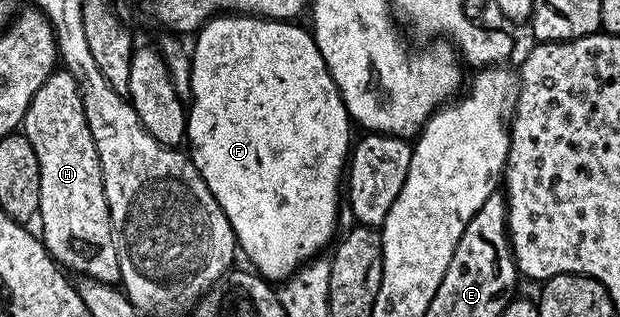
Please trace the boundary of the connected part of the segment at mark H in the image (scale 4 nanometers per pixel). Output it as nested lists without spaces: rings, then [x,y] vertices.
[[[56,69],[37,89],[33,101],[23,118],[22,135],[33,145],[40,165],[41,193],[37,223],[43,226],[41,238],[52,259],[64,269],[76,271],[76,276],[89,279],[100,279],[102,283],[118,284],[121,279],[121,268],[117,249],[113,245],[111,232],[111,206],[105,197],[103,170],[97,157],[89,125],[85,121],[85,109],[81,101],[79,86],[73,76],[65,69]]]

